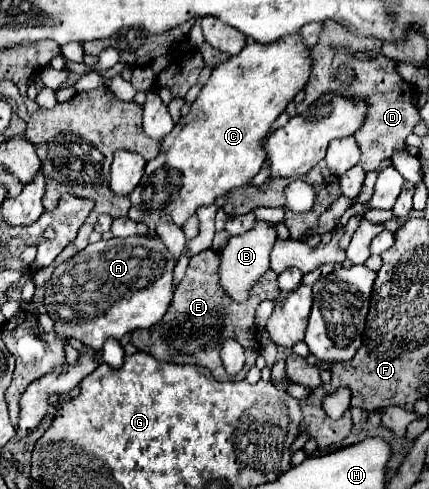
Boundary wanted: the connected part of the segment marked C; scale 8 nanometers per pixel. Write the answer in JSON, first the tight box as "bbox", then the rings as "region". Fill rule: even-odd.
{"bbox":[127,34,311,238],"region":[[[299,34],[283,36],[271,44],[249,42],[239,54],[231,56],[227,62],[213,68],[207,84],[201,88],[197,100],[193,102],[189,114],[175,124],[175,128],[163,138],[157,158],[147,162],[143,180],[129,194],[131,208],[127,218],[145,220],[147,232],[143,238],[157,236],[157,224],[163,216],[171,216],[171,220],[183,228],[189,216],[197,214],[197,208],[213,204],[219,196],[225,196],[233,188],[245,186],[253,180],[253,176],[263,166],[263,150],[259,148],[259,140],[271,132],[277,116],[287,108],[287,102],[295,98],[295,94],[305,86],[311,74],[311,56],[305,50],[305,42]]]}

